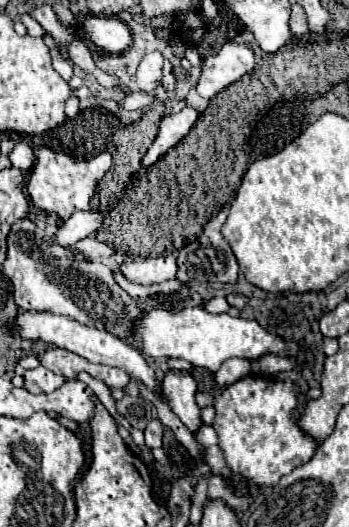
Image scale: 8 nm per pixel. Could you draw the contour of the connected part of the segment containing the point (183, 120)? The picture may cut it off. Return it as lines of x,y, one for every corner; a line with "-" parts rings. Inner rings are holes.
186,106
178,114
164,114
160,120
160,126
158,126
158,134
142,160
142,168
148,168
160,156
164,156
170,148
174,148
190,132
190,128
196,124
198,116
200,114
194,106

